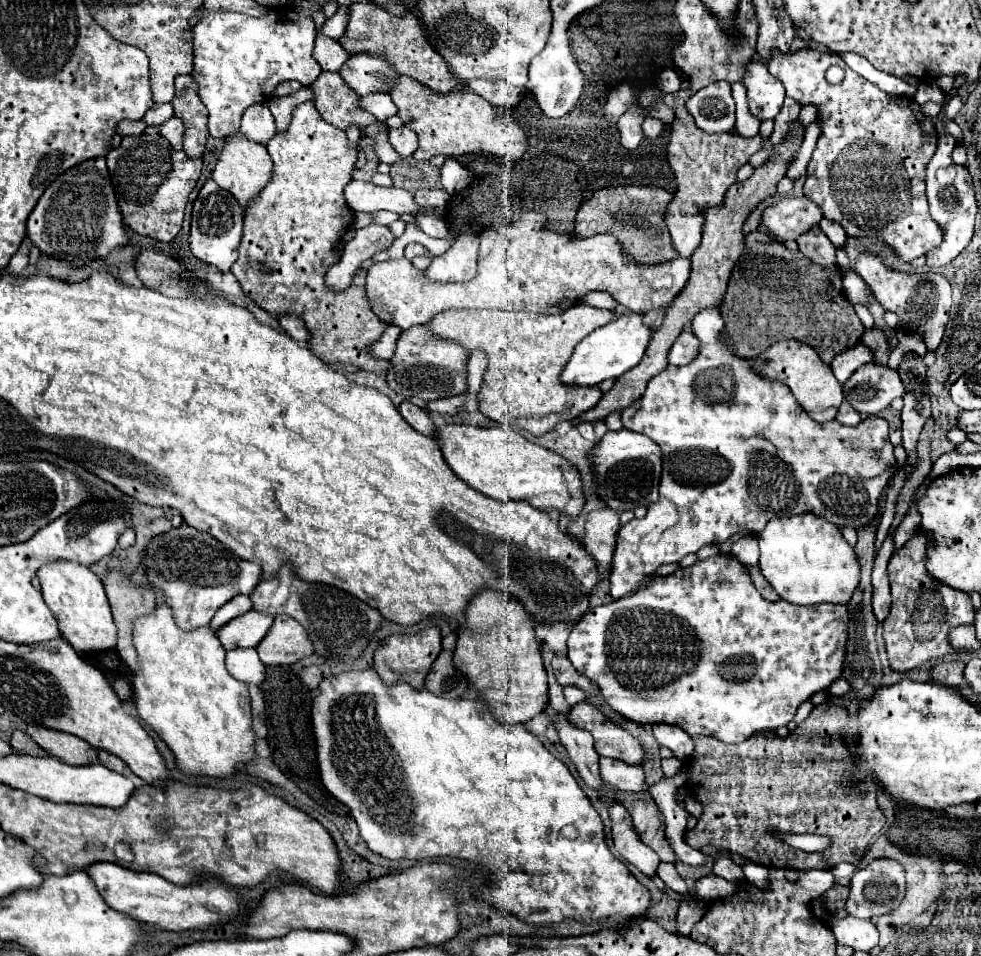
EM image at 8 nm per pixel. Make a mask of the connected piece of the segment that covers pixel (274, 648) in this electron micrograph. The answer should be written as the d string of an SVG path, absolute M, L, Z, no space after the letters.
M276 616L264 640L256 646L256 652L264 664L294 664L312 654L312 642L308 642L308 634L304 634L294 618Z

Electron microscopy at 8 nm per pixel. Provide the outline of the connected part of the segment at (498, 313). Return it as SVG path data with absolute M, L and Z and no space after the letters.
M576 304L558 314L506 312L506 310L446 310L436 314L436 318L432 318L430 330L440 338L460 342L470 352L476 348L486 352L488 368L484 372L482 392L478 396L478 410L484 416L488 416L498 424L518 426L534 436L542 436L562 420L572 422L582 412L596 406L596 402L602 398L600 390L576 390L576 386L560 386L556 378L560 376L560 368L564 368L564 362L572 356L572 346L576 346L576 342L580 342L584 334L590 334L592 330L608 324L610 320L614 320L614 314L610 310L600 310L584 304Z

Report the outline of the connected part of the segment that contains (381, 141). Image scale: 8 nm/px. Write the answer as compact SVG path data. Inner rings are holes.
M382 124L380 130L378 130L378 134L376 134L374 152L376 152L376 156L380 158L380 162L386 162L386 164L394 164L394 162L400 160L398 152L396 152L396 150L390 146L390 142L388 142L388 126L386 126L386 124Z

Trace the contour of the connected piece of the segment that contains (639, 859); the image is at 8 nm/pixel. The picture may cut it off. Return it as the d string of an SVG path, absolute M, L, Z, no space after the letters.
M614 804L614 806L610 806L608 812L612 818L614 846L620 854L620 858L634 864L646 876L652 876L656 872L660 858L656 858L656 854L652 854L652 850L648 850L648 846L644 846L640 842L640 838L636 838L636 830L632 826L632 818L630 818L628 810L622 804Z

